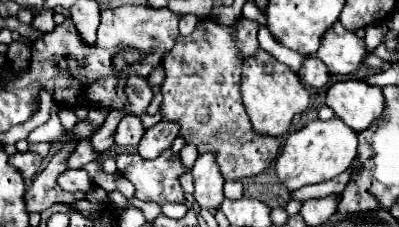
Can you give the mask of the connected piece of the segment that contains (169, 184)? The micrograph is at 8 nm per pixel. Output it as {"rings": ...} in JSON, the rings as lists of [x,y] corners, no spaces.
{"rings":[[[166,149],[156,159],[144,159],[138,153],[122,153],[116,157],[118,171],[136,187],[134,197],[140,201],[152,201],[152,203],[184,203],[184,191],[180,187],[180,175],[188,173],[188,169],[182,165],[180,155],[172,153],[172,149]]]}

